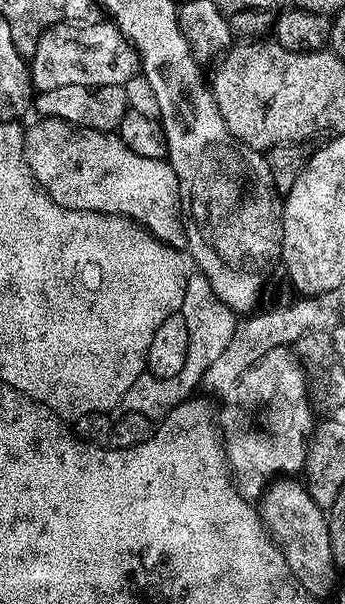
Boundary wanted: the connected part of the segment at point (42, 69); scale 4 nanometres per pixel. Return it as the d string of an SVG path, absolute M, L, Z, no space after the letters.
M112 21L93 22L90 26L69 26L73 24L54 24L46 30L39 40L35 52L28 63L29 80L34 91L63 88L66 84L84 86L124 86L127 80L138 77L139 59L128 38L122 34Z

